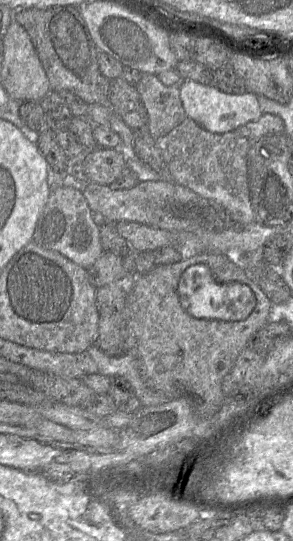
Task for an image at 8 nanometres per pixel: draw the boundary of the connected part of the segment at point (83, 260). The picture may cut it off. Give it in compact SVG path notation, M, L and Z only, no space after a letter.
M66 186L51 189L32 241L43 248L61 253L84 269L91 267L104 251L100 241L100 226L94 222L83 192Z

